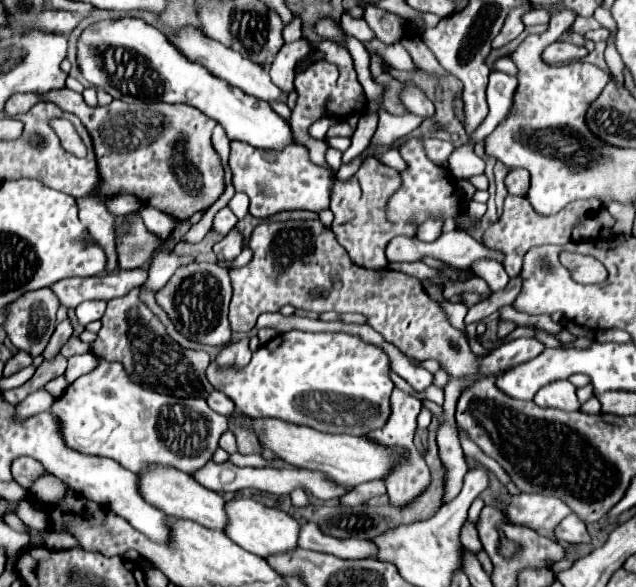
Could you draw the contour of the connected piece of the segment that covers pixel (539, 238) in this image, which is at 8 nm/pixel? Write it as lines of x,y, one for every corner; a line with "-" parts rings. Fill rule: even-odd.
507,196
505,198
505,206
503,206
503,214
501,218
491,224
485,234
483,234
483,244
489,250
497,250
503,252
503,266
507,270
507,274
511,278
519,276
521,264
523,264
523,254
533,248
533,246
541,246
541,244
567,244
571,240
571,232
573,228
589,216
595,216
601,210
601,204
597,200
577,200
573,204
569,204
567,208
563,208
561,212
557,212
555,216
539,216
531,204
525,198
517,198
517,196

